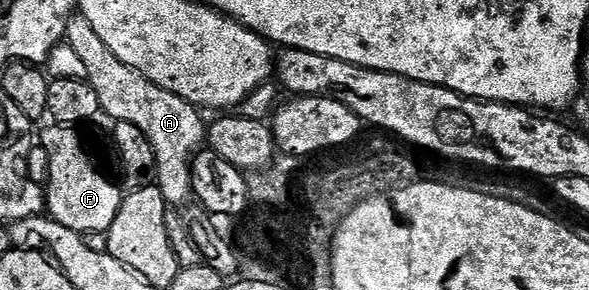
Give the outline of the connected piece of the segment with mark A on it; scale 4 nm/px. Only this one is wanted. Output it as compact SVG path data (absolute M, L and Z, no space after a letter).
M81 16L71 17L66 24L65 45L80 56L86 69L85 81L99 98L101 113L114 122L131 122L148 136L154 149L156 185L171 207L178 206L192 194L192 156L203 149L208 138L208 126L197 109L186 99L150 82L139 70L124 65L96 36L92 24Z

